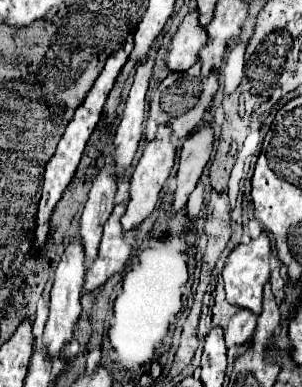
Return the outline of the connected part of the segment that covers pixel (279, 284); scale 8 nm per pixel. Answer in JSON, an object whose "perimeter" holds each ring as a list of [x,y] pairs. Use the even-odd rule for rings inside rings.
{"perimeter":[[[279,269],[271,271],[271,289],[273,289],[275,299],[281,301],[283,299],[283,289],[285,289],[285,279],[279,275]]]}

